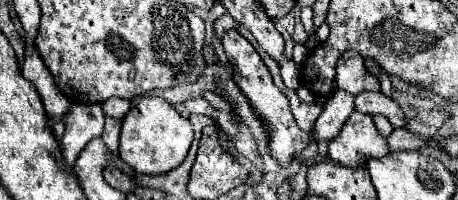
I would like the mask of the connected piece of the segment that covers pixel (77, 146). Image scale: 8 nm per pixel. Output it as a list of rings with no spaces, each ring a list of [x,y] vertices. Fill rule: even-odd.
[[[99,104],[71,106],[71,112],[63,118],[65,134],[61,138],[61,150],[66,163],[73,167],[74,160],[92,139],[101,136],[105,114]]]

